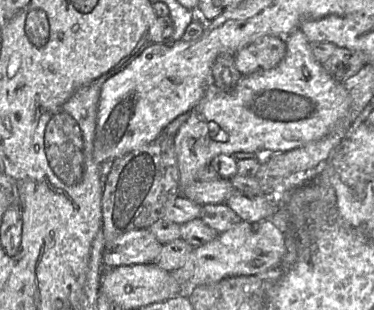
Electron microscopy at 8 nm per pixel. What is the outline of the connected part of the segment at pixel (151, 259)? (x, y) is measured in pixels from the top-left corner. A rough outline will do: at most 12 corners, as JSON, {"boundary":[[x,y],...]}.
{"boundary":[[148,228],[104,248],[104,268],[154,263],[162,247]]}

